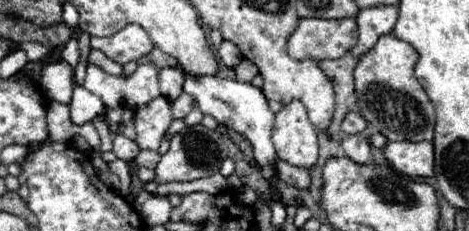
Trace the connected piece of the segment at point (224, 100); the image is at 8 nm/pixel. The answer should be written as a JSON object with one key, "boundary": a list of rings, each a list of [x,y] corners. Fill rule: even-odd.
{"boundary":[[[177,65],[177,69],[181,69],[183,75],[185,75],[183,91],[189,93],[197,101],[197,105],[203,113],[215,117],[221,125],[229,125],[229,129],[247,137],[247,141],[253,147],[253,161],[261,169],[261,175],[267,179],[267,183],[271,187],[271,193],[277,197],[279,203],[283,203],[277,185],[273,183],[277,155],[275,155],[275,147],[271,143],[271,129],[273,129],[275,115],[269,109],[263,91],[259,87],[253,87],[251,83],[239,83],[235,79],[219,79],[215,75],[191,75],[181,65]]]}

